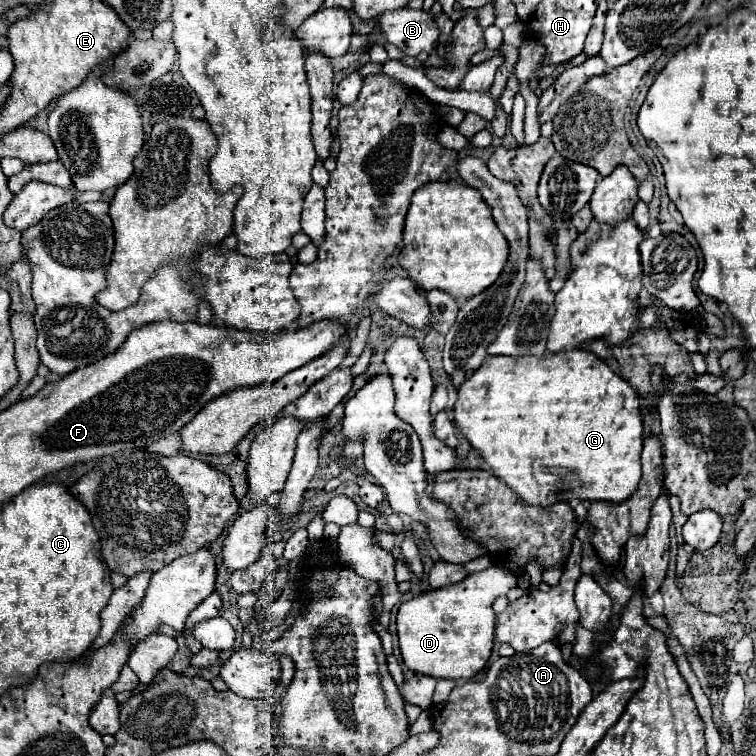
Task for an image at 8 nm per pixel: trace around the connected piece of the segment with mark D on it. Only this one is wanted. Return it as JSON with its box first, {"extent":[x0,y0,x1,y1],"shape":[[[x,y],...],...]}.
{"extent":[397,566,517,678],"shape":[[[491,566],[483,572],[469,574],[459,584],[451,584],[445,588],[429,590],[413,600],[407,600],[399,606],[397,612],[397,634],[399,634],[399,648],[403,662],[409,670],[415,670],[419,674],[427,674],[433,678],[471,678],[475,676],[489,660],[491,648],[493,648],[493,630],[495,630],[495,612],[493,602],[499,596],[505,596],[511,588],[517,586],[517,578],[503,568]]]}

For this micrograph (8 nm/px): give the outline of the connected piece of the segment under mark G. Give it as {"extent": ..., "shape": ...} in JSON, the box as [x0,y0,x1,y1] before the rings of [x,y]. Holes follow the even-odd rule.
{"extent":[453,350,643,508],"shape":[[[563,350],[545,358],[487,356],[483,366],[473,370],[473,374],[467,374],[465,382],[457,388],[453,422],[469,444],[481,454],[491,472],[531,506],[547,508],[555,502],[571,498],[623,502],[637,490],[643,448],[639,394],[593,352]],[[541,466],[567,467],[583,478],[585,486],[571,490],[571,480],[553,474],[549,474],[551,482],[541,486],[535,482],[535,472]]]}

